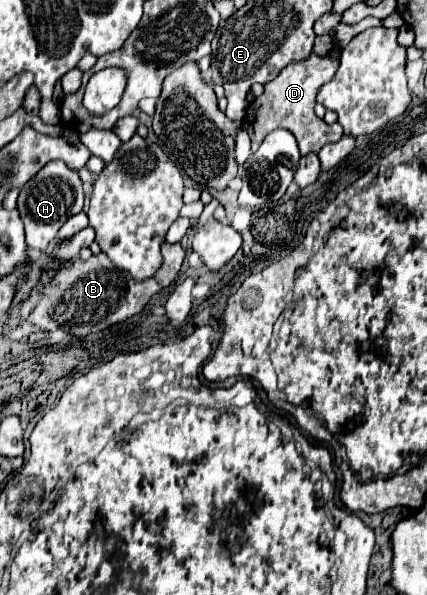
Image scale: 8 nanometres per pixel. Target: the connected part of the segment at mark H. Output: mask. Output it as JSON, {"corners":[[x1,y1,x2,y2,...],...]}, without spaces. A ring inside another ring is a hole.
{"corners":[[60,160,46,164,32,180,28,180,28,184,24,184,18,196,18,212,24,222,28,248,46,252,56,242,56,234,62,228,62,224,70,216,76,216,82,210,82,202,84,202,84,192,78,172,68,168]]}

